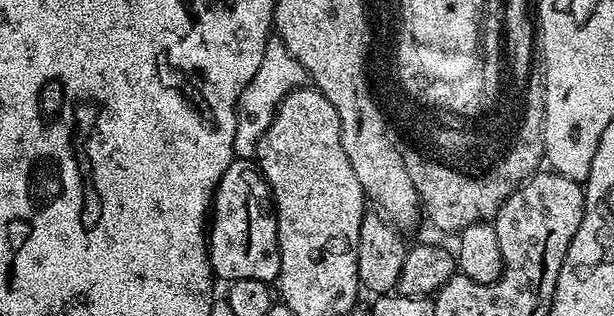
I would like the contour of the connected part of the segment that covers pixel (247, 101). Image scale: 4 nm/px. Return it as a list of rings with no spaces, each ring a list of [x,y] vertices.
[[[279,38],[269,39],[266,50],[262,54],[262,66],[258,66],[258,74],[246,85],[236,103],[236,146],[235,155],[242,160],[252,160],[256,155],[256,143],[264,135],[274,118],[276,108],[296,88],[305,83],[304,68],[286,50]]]

